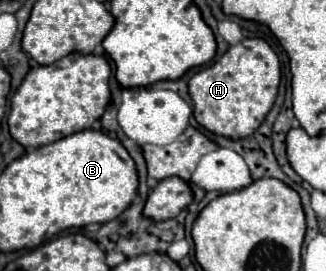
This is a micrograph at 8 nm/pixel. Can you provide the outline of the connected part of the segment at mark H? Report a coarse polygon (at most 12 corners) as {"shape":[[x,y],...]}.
{"shape":[[243,39],[189,81],[195,121],[229,139],[257,131],[281,67]]}

